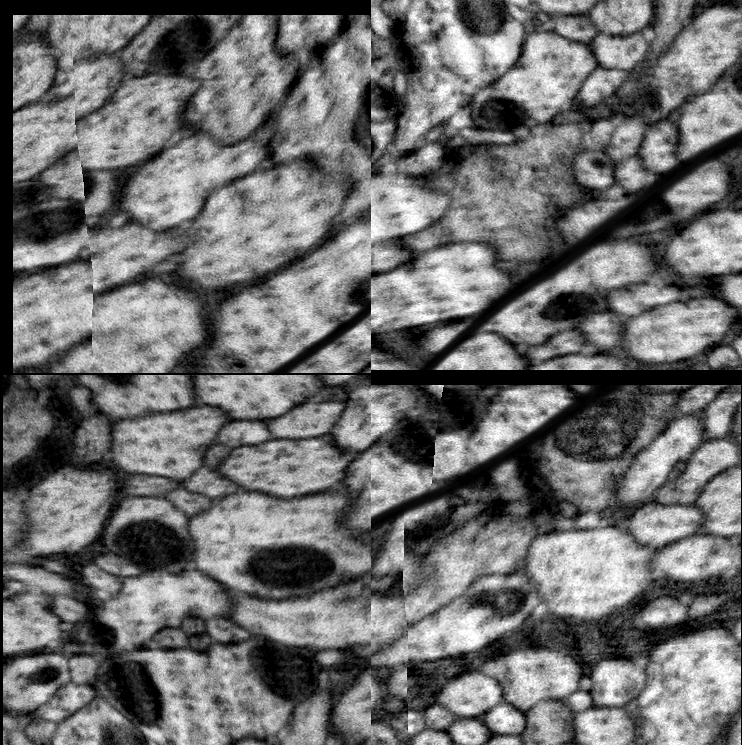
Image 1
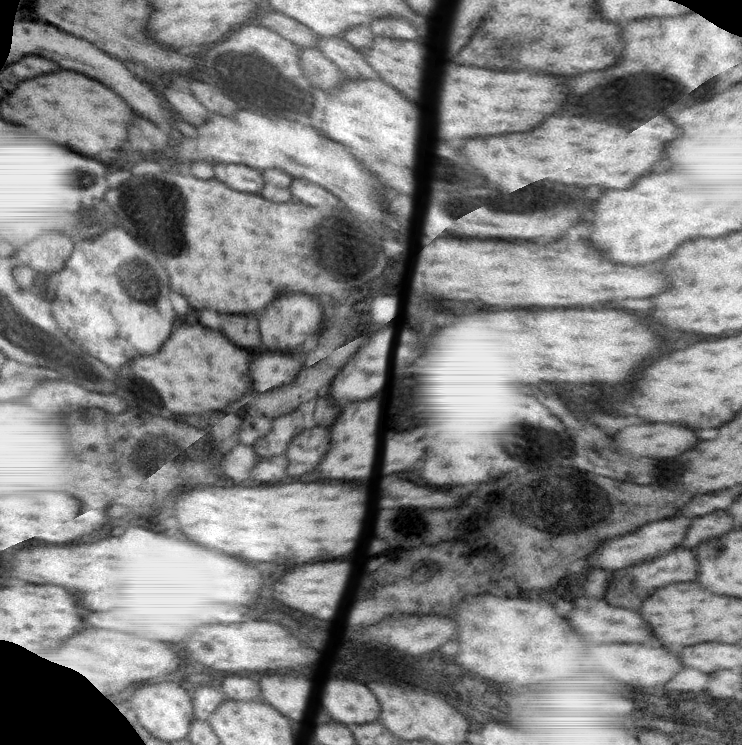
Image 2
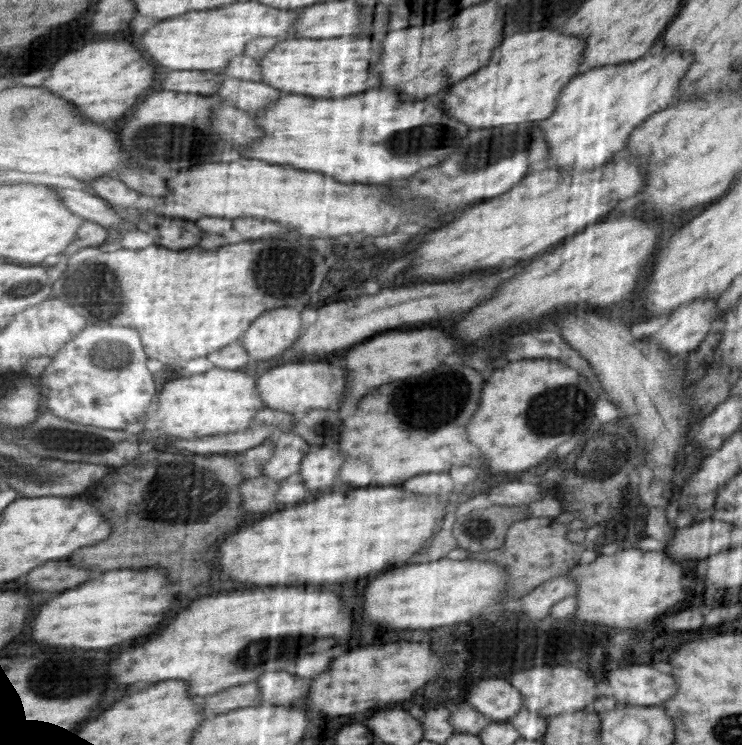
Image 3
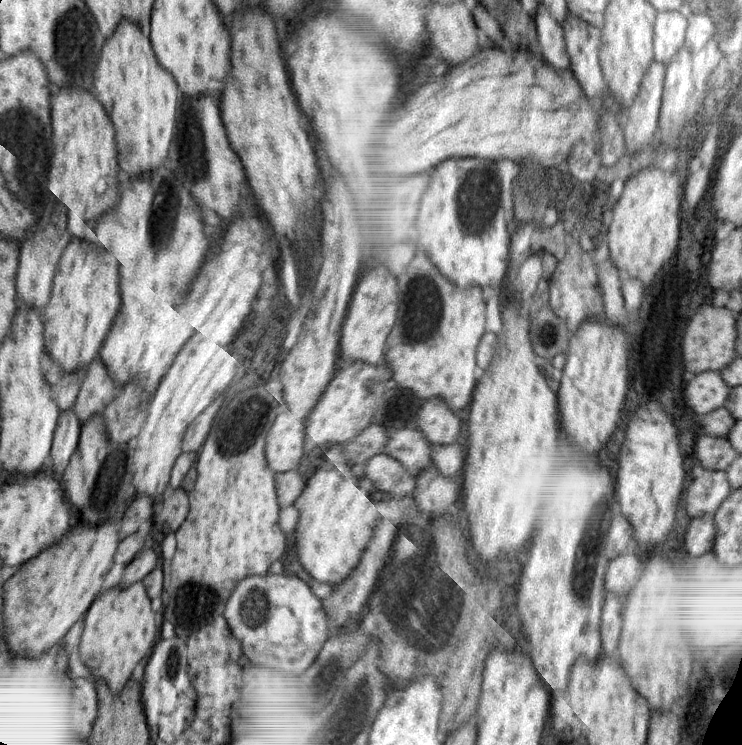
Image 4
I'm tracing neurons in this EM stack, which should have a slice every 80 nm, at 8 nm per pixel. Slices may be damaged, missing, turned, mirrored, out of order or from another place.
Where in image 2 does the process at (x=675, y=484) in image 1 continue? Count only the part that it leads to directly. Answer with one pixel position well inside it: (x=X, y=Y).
(x=627, y=590)

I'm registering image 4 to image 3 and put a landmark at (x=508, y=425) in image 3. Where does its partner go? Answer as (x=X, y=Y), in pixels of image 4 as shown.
(x=467, y=261)

